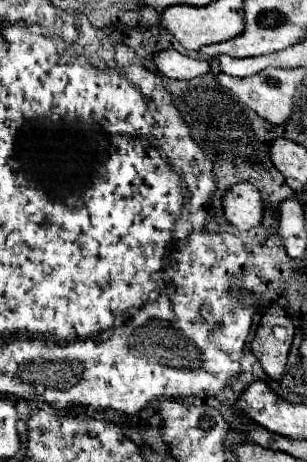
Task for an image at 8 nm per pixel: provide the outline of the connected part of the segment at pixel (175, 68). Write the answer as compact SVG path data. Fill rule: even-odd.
M175 49L155 53L153 63L169 79L193 79L209 71L209 63L205 59L191 59Z

